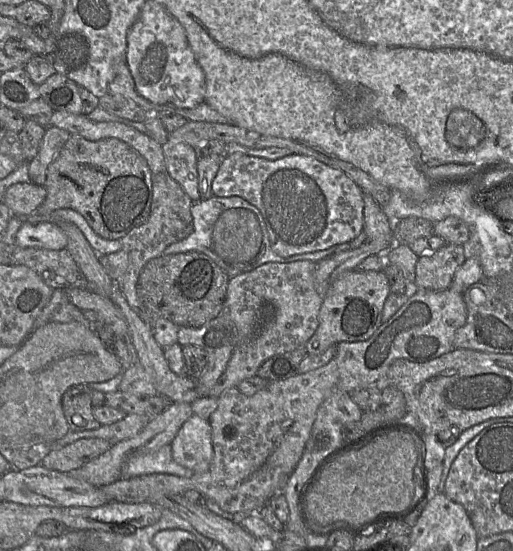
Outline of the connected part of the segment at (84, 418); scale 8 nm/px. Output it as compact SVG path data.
M87 384L67 389L61 400L62 411L71 431L94 430L101 427L92 414L91 390Z

